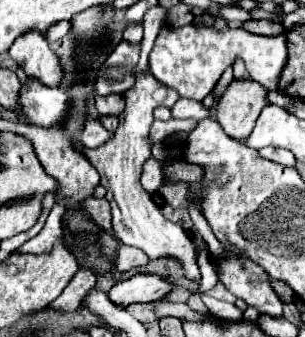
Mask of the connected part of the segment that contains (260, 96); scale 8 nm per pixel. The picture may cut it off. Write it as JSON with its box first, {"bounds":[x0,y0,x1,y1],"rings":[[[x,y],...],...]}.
{"bounds":[216,79,268,143],"rings":[[[252,79],[230,83],[218,103],[216,115],[216,121],[222,125],[226,135],[232,135],[232,139],[238,139],[242,143],[248,139],[262,107],[268,105],[266,93],[268,91]]]}

